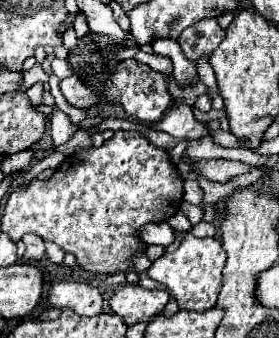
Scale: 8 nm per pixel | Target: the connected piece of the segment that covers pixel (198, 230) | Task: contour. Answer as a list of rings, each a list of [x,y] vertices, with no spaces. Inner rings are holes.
[[[201,220],[197,226],[193,226],[193,228],[191,228],[191,234],[193,234],[193,236],[199,236],[199,238],[215,236],[215,228],[213,228],[213,224],[209,224],[209,222]]]

